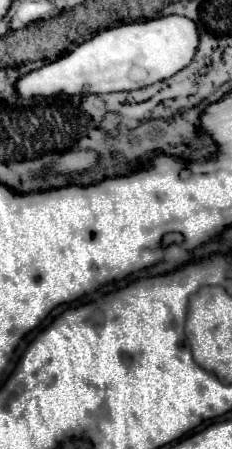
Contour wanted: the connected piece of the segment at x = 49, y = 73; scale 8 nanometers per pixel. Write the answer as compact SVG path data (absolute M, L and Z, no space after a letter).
M161 16L153 20L129 22L97 32L79 44L73 52L61 56L43 68L17 80L21 96L55 96L55 94L105 94L119 90L137 90L159 80L171 78L193 60L199 48L199 26L187 16Z

